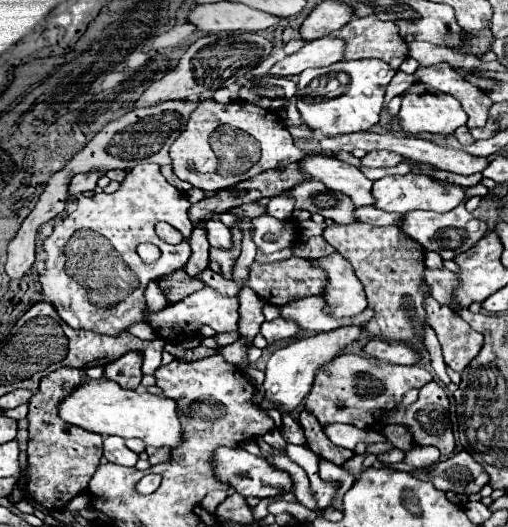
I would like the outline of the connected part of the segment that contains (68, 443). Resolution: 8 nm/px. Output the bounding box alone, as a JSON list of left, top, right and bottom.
[24,366,102,510]

